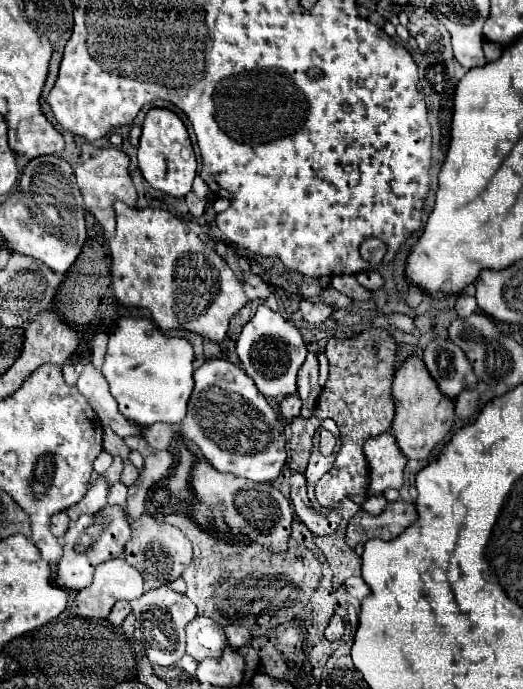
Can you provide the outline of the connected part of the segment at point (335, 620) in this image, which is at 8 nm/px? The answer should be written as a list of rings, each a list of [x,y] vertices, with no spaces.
[[[333,614],[333,618],[329,620],[329,626],[327,626],[327,630],[325,630],[327,640],[331,640],[331,642],[339,642],[339,640],[343,638],[343,634],[345,634],[345,620],[343,620],[341,616]]]

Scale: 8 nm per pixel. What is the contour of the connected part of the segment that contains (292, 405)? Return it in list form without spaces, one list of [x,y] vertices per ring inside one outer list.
[[[285,396],[285,400],[279,404],[281,406],[281,416],[285,418],[285,422],[289,424],[291,422],[291,418],[295,418],[295,416],[299,416],[299,410],[301,410],[301,398],[299,396]]]

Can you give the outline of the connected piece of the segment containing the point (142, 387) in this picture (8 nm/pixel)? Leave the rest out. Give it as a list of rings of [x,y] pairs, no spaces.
[[[120,317],[109,336],[103,376],[109,382],[111,394],[127,420],[133,420],[141,426],[151,426],[155,422],[175,424],[185,418],[187,402],[193,392],[193,360],[195,354],[185,336],[167,336],[147,318]]]

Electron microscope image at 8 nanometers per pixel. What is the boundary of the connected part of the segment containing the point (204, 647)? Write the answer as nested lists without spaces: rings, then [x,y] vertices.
[[[199,616],[187,624],[187,654],[191,654],[195,660],[203,660],[207,656],[219,658],[225,648],[225,632],[213,620]]]

